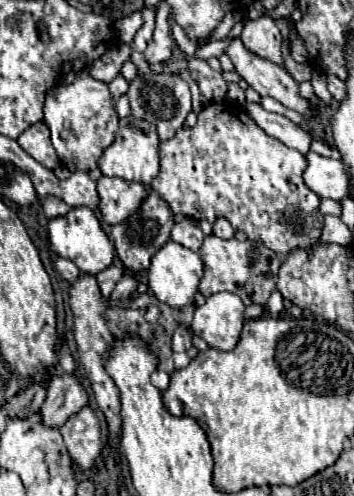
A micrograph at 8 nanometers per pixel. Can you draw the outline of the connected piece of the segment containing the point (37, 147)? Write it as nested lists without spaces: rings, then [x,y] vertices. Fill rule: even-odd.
[[[35,123],[23,135],[19,135],[17,143],[27,151],[35,161],[39,161],[47,169],[55,169],[59,165],[59,157],[51,145],[49,129],[45,123]]]

